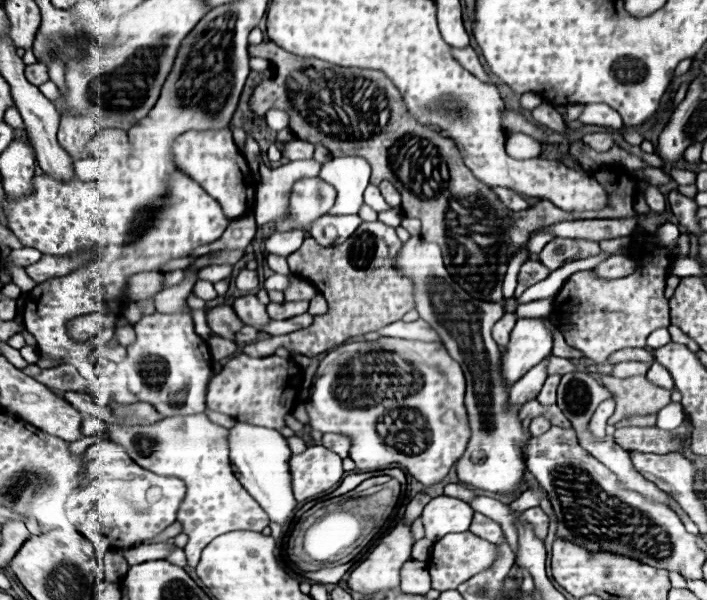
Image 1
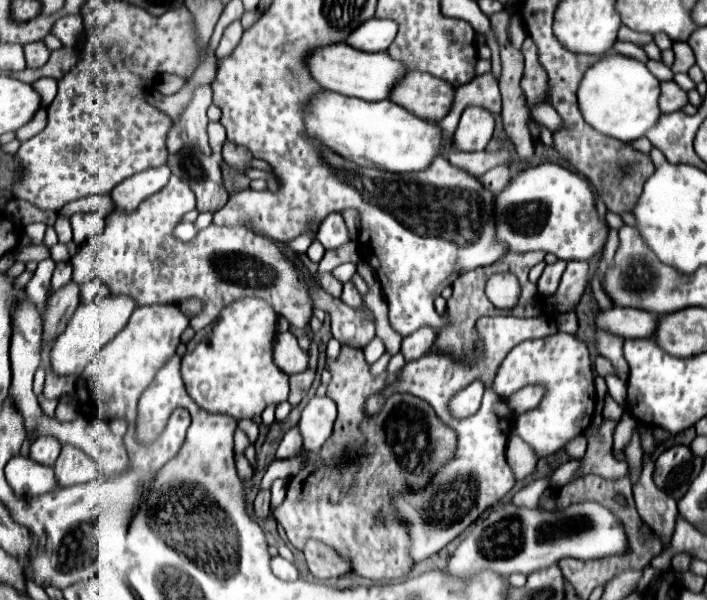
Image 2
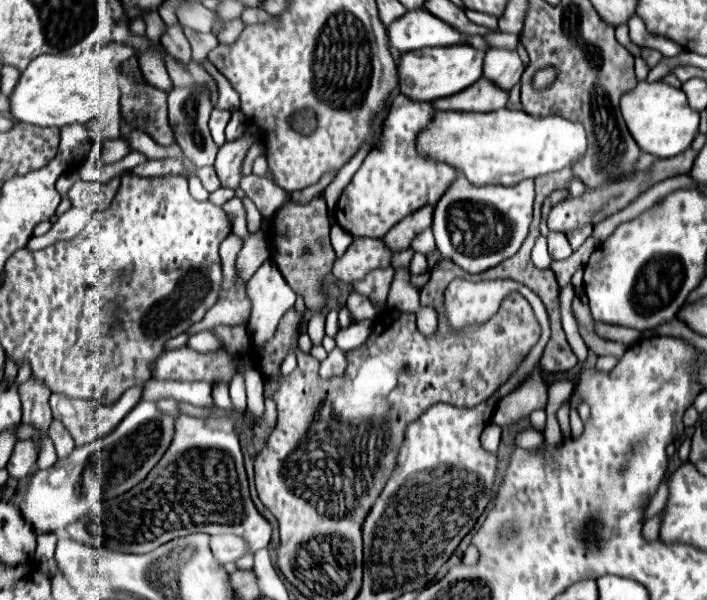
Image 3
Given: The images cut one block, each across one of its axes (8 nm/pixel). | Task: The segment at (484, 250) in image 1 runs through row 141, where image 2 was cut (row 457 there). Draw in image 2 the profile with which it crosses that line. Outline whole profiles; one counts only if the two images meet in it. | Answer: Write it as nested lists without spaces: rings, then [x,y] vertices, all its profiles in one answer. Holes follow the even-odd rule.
[[[342,346],[338,360],[328,362],[326,368],[332,372],[326,394],[338,404],[338,418],[334,422],[332,436],[326,440],[320,452],[310,452],[308,458],[302,460],[302,468],[296,476],[290,478],[286,500],[280,508],[274,510],[274,518],[284,526],[286,536],[294,548],[304,550],[304,544],[310,538],[316,538],[344,556],[350,562],[354,574],[372,582],[398,580],[410,572],[412,560],[408,556],[408,536],[404,528],[396,520],[392,520],[390,500],[406,488],[416,490],[420,486],[426,486],[438,472],[440,464],[446,464],[452,458],[456,450],[456,434],[432,412],[430,406],[424,406],[424,400],[404,392],[390,394],[382,410],[374,416],[368,416],[364,410],[366,400],[396,384],[400,372],[382,372],[378,376],[372,376],[370,366],[366,364],[366,360],[362,360],[362,350]]]

